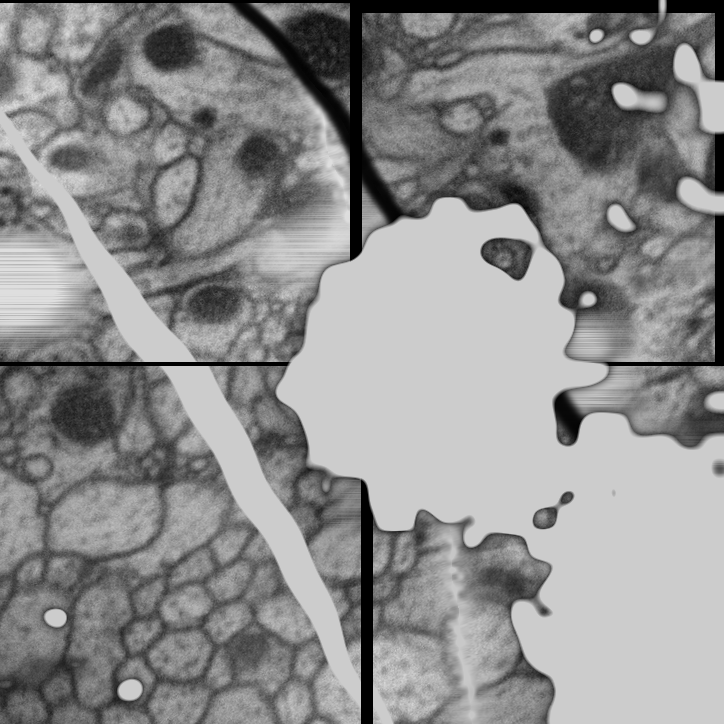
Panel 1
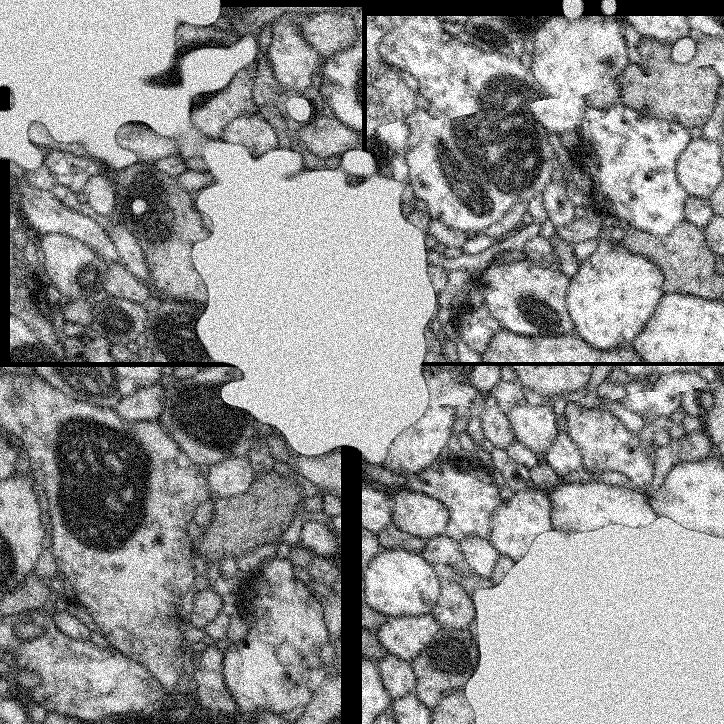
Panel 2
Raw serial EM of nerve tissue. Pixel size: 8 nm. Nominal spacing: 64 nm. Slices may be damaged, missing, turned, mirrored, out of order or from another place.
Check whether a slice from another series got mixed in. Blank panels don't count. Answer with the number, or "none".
none

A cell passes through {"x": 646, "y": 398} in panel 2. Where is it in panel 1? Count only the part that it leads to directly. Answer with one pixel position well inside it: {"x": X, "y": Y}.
{"x": 19, "y": 388}

